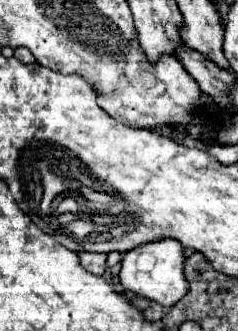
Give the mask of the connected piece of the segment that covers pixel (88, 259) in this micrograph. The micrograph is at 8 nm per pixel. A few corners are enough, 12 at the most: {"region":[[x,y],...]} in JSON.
{"region":[[81,252],[83,268],[95,276],[105,272],[105,254]]}

